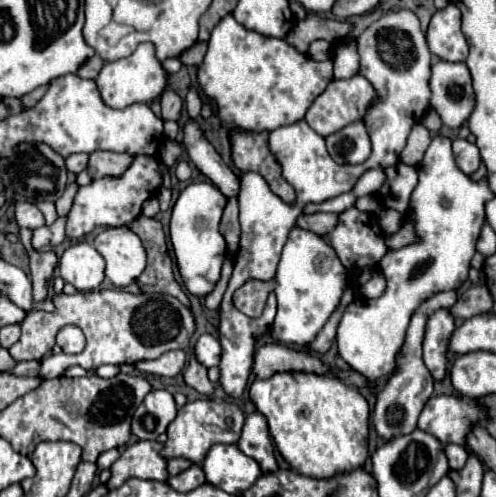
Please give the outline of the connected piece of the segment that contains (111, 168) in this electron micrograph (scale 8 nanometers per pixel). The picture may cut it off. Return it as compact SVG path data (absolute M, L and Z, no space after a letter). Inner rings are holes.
M98 150L98 152L94 152L90 156L88 168L78 174L76 184L84 186L84 184L90 184L96 178L106 178L106 176L118 178L118 176L122 176L130 168L132 160L134 160L132 154L118 154L118 152Z

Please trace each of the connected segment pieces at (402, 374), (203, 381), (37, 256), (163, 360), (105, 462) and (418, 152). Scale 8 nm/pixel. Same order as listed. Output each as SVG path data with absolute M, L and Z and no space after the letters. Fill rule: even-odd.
M442 292L436 294L434 298L426 300L412 316L410 326L408 326L408 334L406 334L406 342L404 348L398 356L398 370L392 376L392 380L384 386L384 390L380 390L378 398L376 398L376 408L374 408L374 430L376 434L382 438L382 442L390 442L398 436L406 436L410 432L416 430L416 422L418 422L418 414L422 412L422 406L426 404L426 400L432 396L432 376L426 370L424 362L422 362L422 334L424 334L424 326L426 326L426 318L430 316L430 310L438 310L442 306L452 308L456 302L456 292Z
M190 356L190 364L188 364L186 372L184 372L184 382L188 386L192 386L194 390L198 390L200 394L210 396L214 392L214 386L210 384L210 380L206 376L206 368L194 356Z
M28 248L30 254L30 278L34 286L34 302L40 302L48 296L48 284L54 276L54 268L58 264L54 252L36 252Z
M170 350L162 354L156 360L142 360L136 364L136 368L142 374L154 374L154 376L176 376L186 362L186 354L182 350Z
M116 448L111 449L110 452L108 452L108 450L106 450L106 452L102 452L102 454L98 456L98 460L96 460L96 466L98 466L98 470L110 468L118 456L120 456L120 452L118 452L118 449Z
M424 124L414 126L414 130L408 136L406 148L400 154L400 160L408 166L418 166L424 158L424 152L426 152L426 146L430 144L430 140L432 140L432 136L430 136L430 132L426 130Z

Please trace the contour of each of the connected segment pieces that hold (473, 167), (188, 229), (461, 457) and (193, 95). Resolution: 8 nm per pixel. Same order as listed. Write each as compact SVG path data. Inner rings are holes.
M456 138L452 146L454 146L454 156L456 156L458 168L464 174L474 174L480 168L478 146L472 144L472 142L468 142L468 140L462 140L462 138Z
M192 182L180 192L172 208L170 240L176 252L176 262L178 262L182 280L194 296L210 294L220 278L222 262L226 256L226 242L218 230L218 224L220 224L226 202L228 202L226 196L214 184Z
M448 444L446 456L448 456L452 470L462 470L462 466L466 464L466 458L468 458L468 450L464 446L458 446L458 444Z
M190 88L186 95L186 108L188 115L192 116L192 118L198 118L200 116L202 105L203 101L200 94L198 94L198 90L196 90L196 88Z

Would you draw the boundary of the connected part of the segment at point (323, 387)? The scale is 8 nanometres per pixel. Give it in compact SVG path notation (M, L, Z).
M290 372L274 374L268 380L254 380L250 386L250 400L256 404L258 412L266 416L278 452L298 474L322 480L336 474L354 472L364 466L368 458L370 408L358 390L350 390L350 386L342 386L342 382L334 382L334 378L322 378L320 374Z

